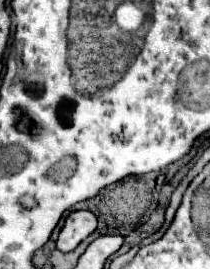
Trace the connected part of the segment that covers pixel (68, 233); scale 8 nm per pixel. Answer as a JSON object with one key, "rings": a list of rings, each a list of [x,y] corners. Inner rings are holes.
{"rings":[[[74,210],[62,230],[60,230],[60,236],[56,240],[56,248],[60,252],[72,252],[86,236],[90,236],[94,230],[96,230],[96,216],[90,212],[90,210]]]}

